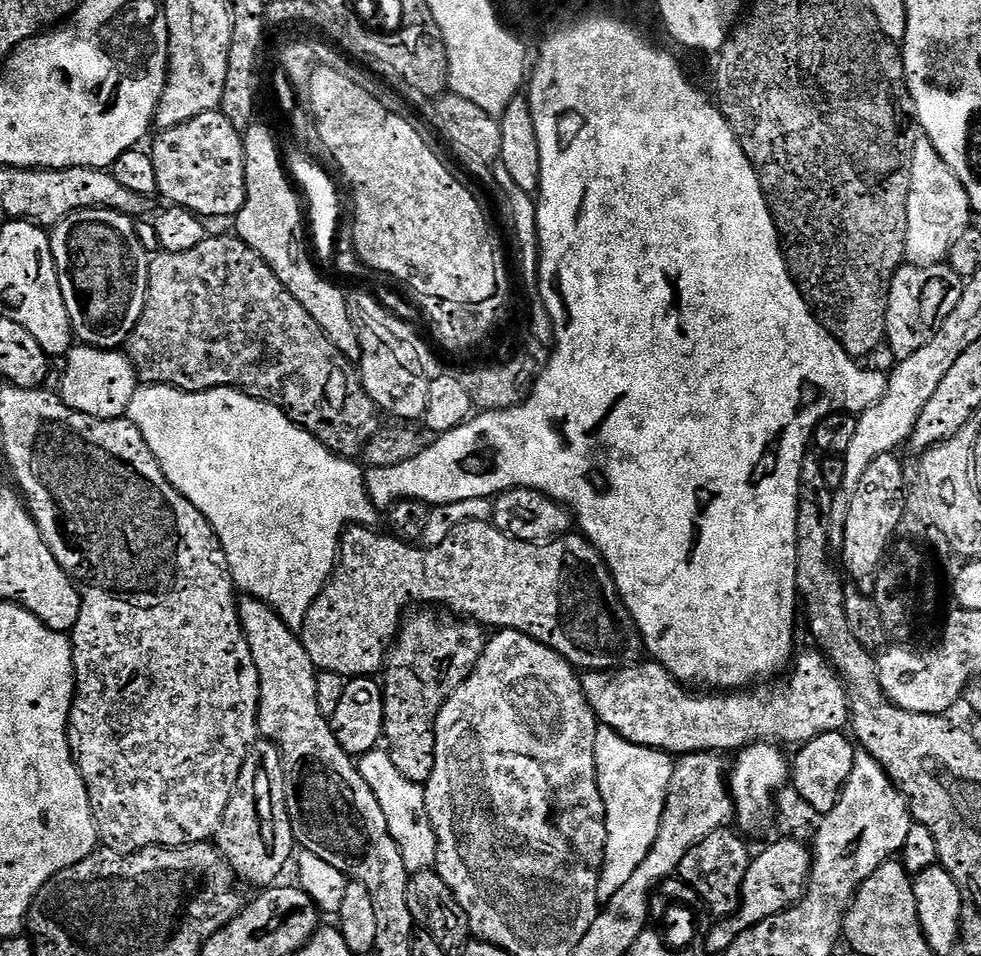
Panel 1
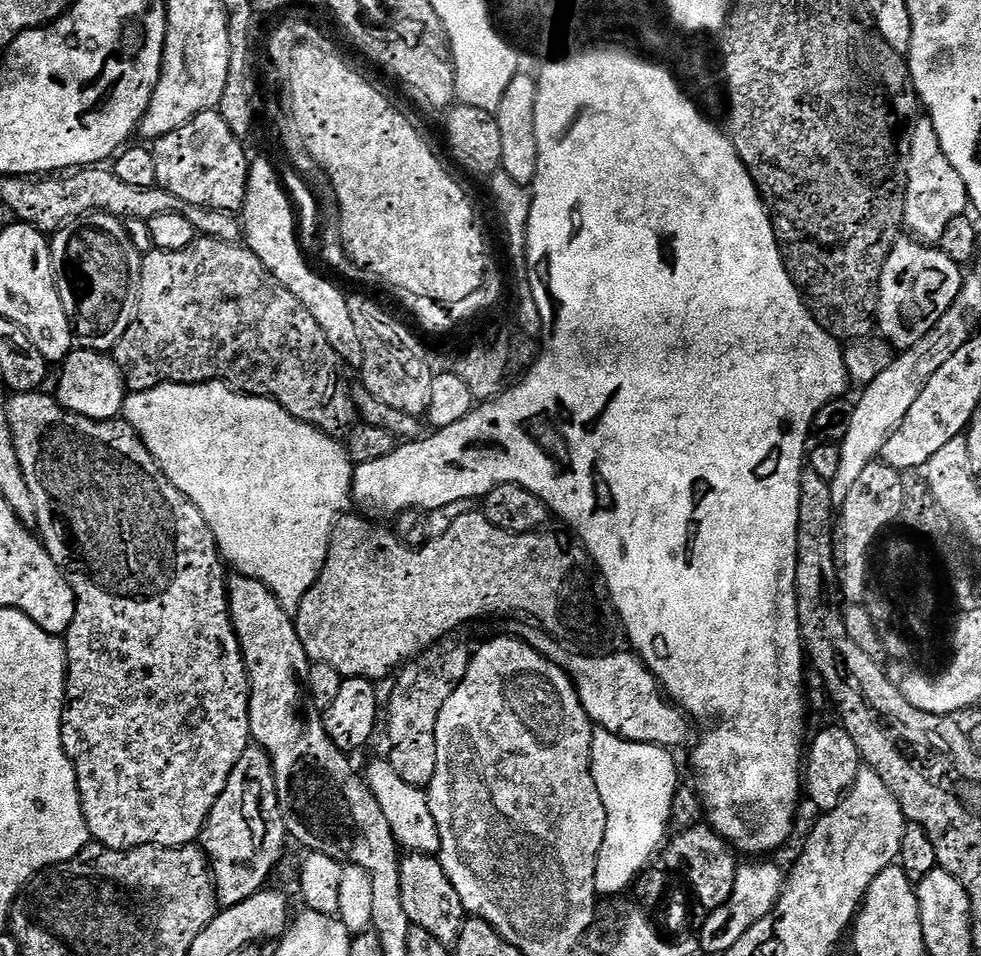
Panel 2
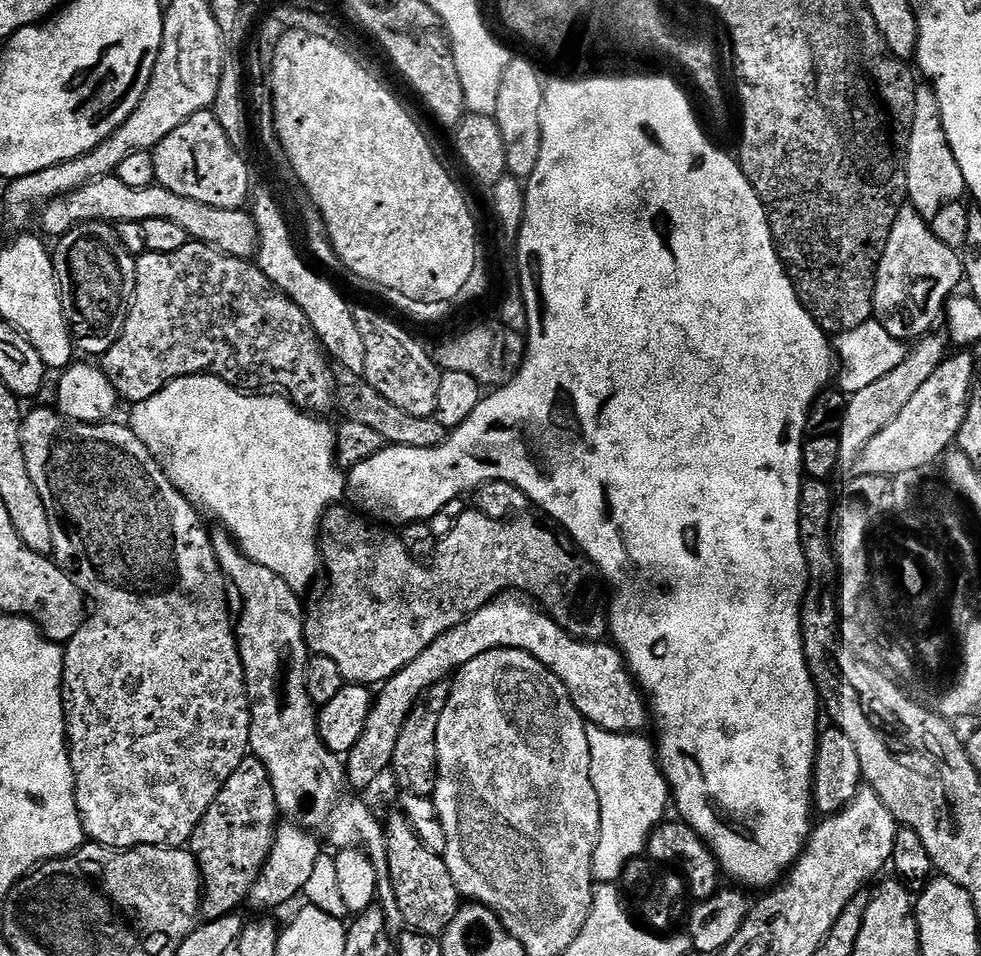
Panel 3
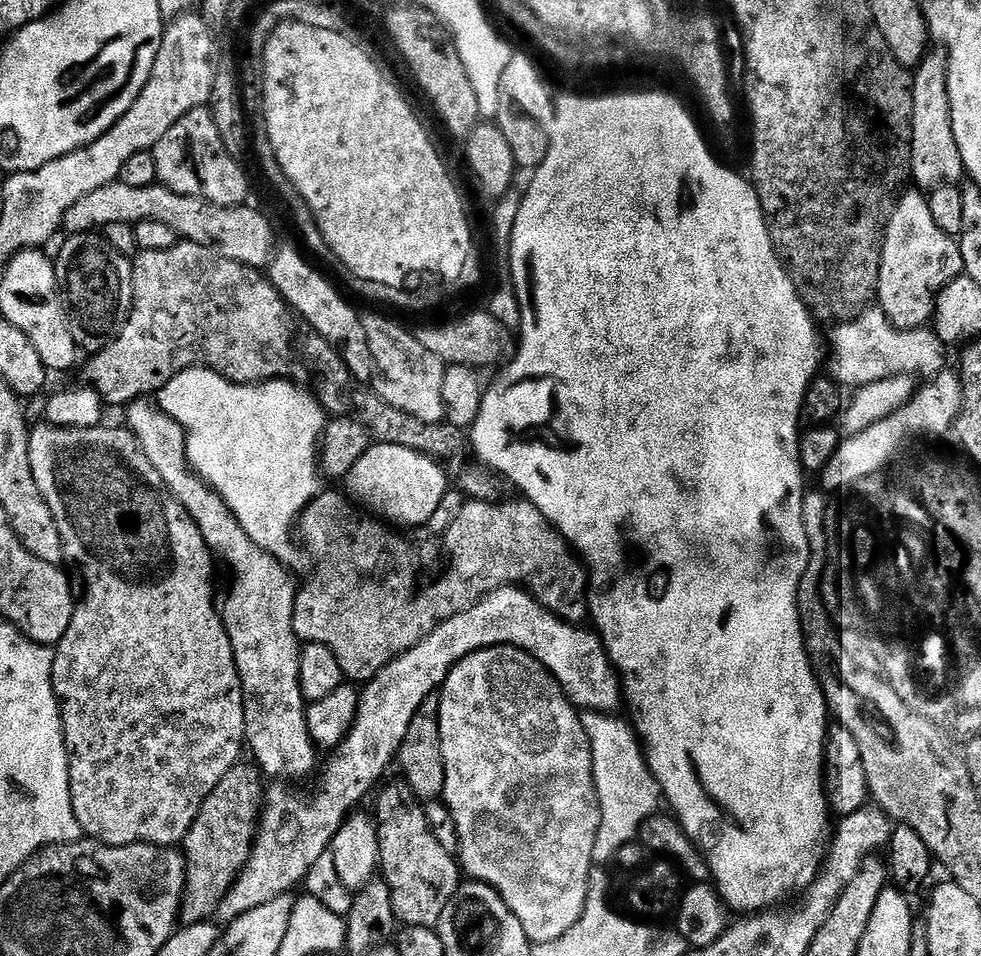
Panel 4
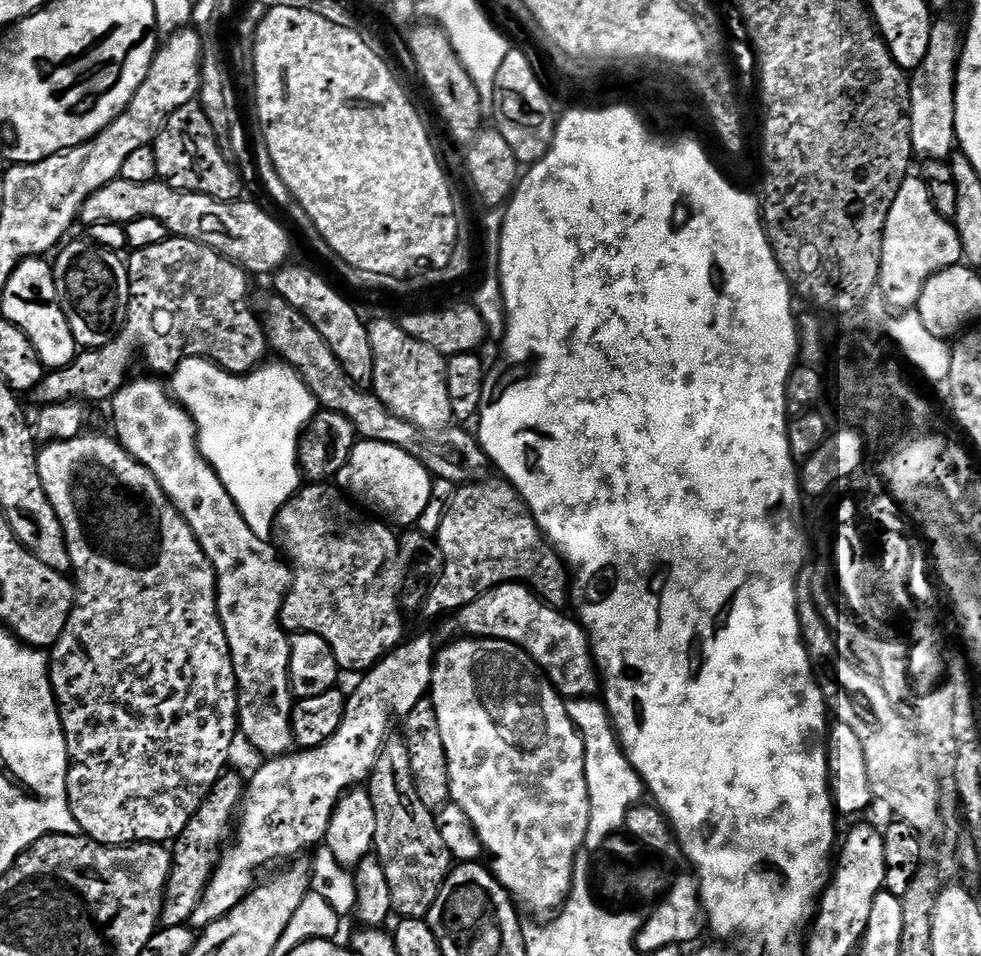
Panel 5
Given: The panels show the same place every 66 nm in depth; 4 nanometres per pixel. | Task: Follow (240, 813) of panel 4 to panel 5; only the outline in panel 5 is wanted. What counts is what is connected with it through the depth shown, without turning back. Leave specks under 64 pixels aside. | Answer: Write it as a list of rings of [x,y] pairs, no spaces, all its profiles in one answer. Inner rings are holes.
[[[225,771],[218,778],[194,818],[190,818],[186,830],[182,830],[182,834],[171,845],[172,869],[168,891],[164,893],[164,908],[160,912],[160,928],[183,928],[191,921],[194,910],[202,902],[202,894],[220,862],[220,854],[233,835],[234,821],[237,819],[240,803],[244,800],[246,780],[232,771]]]

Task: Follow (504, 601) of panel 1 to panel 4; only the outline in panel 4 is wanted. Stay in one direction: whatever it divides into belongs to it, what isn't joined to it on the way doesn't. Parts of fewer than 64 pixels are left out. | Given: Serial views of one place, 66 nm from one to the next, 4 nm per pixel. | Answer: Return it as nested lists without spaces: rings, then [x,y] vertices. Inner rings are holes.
[[[321,491],[300,514],[298,536],[314,567],[311,569],[312,577],[305,582],[304,588],[302,584],[297,591],[292,625],[294,634],[304,644],[326,646],[326,650],[338,658],[338,666],[342,666],[349,681],[367,682],[374,679],[393,658],[422,642],[425,636],[442,626],[446,618],[454,618],[456,612],[466,611],[487,592],[499,588],[519,586],[525,589],[542,607],[549,608],[559,620],[566,620],[570,624],[580,626],[589,619],[589,569],[572,545],[545,518],[542,510],[535,508],[529,500],[508,498],[498,504],[468,500],[464,513],[450,524],[451,536],[453,534],[452,565],[433,588],[424,592],[425,602],[436,608],[412,608],[416,592],[412,589],[412,572],[408,569],[409,553],[400,552],[400,540],[387,523],[365,514],[351,499],[341,496],[336,492]]]

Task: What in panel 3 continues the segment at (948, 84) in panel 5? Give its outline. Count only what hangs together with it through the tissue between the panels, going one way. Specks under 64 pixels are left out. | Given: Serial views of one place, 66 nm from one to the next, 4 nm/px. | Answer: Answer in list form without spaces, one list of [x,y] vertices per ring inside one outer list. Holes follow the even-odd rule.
[[[920,86],[916,89],[914,126],[910,134],[908,161],[904,169],[908,179],[907,199],[911,207],[925,218],[936,216],[938,210],[942,210],[942,206],[957,203],[961,199],[960,195],[965,195],[962,170],[958,166],[958,158],[954,158],[954,150],[950,150],[950,142],[942,126],[936,89],[931,86]]]

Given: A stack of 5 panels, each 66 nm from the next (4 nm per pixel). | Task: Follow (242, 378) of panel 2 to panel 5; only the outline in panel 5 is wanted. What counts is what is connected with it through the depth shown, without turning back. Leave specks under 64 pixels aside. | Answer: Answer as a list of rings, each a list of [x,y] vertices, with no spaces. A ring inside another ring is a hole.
[[[172,236],[167,240],[158,242],[158,246],[146,246],[145,248],[135,249],[131,253],[132,257],[127,257],[126,263],[128,265],[128,281],[130,282],[130,302],[128,303],[128,320],[124,324],[124,329],[121,330],[116,339],[111,340],[106,346],[101,348],[89,348],[81,351],[75,360],[71,360],[65,368],[54,368],[45,371],[42,382],[33,388],[30,396],[43,406],[51,406],[54,404],[70,404],[73,402],[85,402],[89,400],[92,404],[100,404],[103,402],[110,402],[118,394],[118,390],[122,390],[125,384],[130,379],[128,371],[132,368],[132,363],[136,360],[136,355],[139,354],[142,359],[147,360],[149,373],[156,374],[159,368],[168,368],[175,370],[176,367],[184,360],[189,360],[197,356],[203,360],[210,360],[213,364],[217,364],[219,368],[223,368],[226,372],[232,372],[235,376],[242,376],[259,368],[261,364],[265,363],[266,357],[269,355],[270,349],[268,346],[268,335],[264,333],[264,325],[261,317],[258,315],[257,309],[254,307],[254,300],[248,295],[252,292],[252,284],[249,273],[241,269],[240,265],[235,264],[232,260],[227,260],[225,256],[215,252],[213,248],[207,248],[205,244],[199,244],[196,240],[185,240],[182,236]]]

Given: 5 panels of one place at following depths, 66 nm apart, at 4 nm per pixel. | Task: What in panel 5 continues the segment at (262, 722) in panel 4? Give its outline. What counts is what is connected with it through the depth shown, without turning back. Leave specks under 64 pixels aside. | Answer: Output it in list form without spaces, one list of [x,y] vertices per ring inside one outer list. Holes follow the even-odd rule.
[[[148,378],[152,380],[136,380],[129,379],[122,390],[118,390],[118,394],[110,401],[112,408],[112,424],[116,427],[114,431],[115,439],[119,440],[120,445],[131,454],[135,460],[142,462],[142,466],[146,466],[146,470],[150,470],[150,474],[154,474],[154,478],[158,478],[158,486],[162,486],[162,490],[168,496],[170,503],[180,511],[182,518],[190,526],[190,530],[194,530],[194,534],[198,538],[198,542],[202,546],[202,550],[208,555],[208,560],[212,563],[212,568],[216,571],[216,609],[220,615],[222,622],[222,630],[226,634],[226,642],[230,646],[230,658],[234,666],[234,674],[236,675],[236,693],[238,694],[238,714],[240,715],[240,726],[238,729],[239,735],[248,739],[248,744],[252,748],[257,748],[261,752],[261,757],[277,758],[279,756],[289,755],[293,751],[294,741],[292,738],[292,705],[294,697],[290,690],[290,636],[284,631],[284,627],[280,624],[280,611],[284,605],[284,599],[288,593],[288,589],[292,586],[292,569],[289,561],[284,560],[276,553],[276,548],[265,537],[254,534],[254,530],[250,530],[250,526],[246,526],[246,518],[242,518],[242,514],[238,510],[238,506],[234,502],[234,498],[230,498],[230,494],[226,490],[226,486],[222,486],[222,482],[218,478],[218,474],[214,471],[204,457],[200,455],[200,443],[196,437],[196,424],[192,420],[192,416],[181,405],[176,403],[175,399],[166,391],[162,385],[156,381],[156,378]]]

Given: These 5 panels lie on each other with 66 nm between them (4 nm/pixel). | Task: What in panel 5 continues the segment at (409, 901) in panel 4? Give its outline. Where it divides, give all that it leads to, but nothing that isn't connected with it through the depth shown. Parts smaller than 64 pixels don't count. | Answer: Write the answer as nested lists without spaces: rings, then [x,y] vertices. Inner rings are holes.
[[[389,735],[388,741],[378,754],[378,762],[372,775],[366,781],[366,790],[370,794],[370,802],[374,802],[374,818],[378,818],[378,830],[374,834],[374,855],[382,862],[382,870],[386,870],[393,913],[406,920],[425,919],[442,890],[444,879],[454,867],[454,859],[452,860],[452,852],[432,817],[435,816],[433,809],[426,807],[422,798],[418,798],[418,790],[414,786],[410,770],[410,750],[406,750],[403,735]]]

